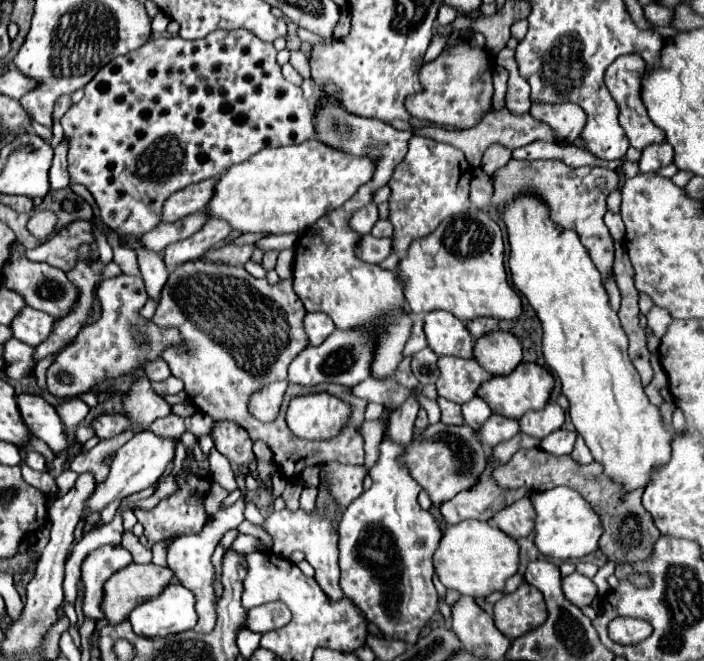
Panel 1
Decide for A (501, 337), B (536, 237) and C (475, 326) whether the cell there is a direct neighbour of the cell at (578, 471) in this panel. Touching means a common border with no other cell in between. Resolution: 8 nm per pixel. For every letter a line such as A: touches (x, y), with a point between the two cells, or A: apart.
A: apart
B: touches (613, 481)
C: apart

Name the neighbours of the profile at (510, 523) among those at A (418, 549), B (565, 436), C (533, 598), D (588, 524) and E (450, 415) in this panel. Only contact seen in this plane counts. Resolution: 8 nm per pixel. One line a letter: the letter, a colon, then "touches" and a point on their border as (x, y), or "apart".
A: apart
B: apart
C: apart
D: touches (534, 513)
E: apart

